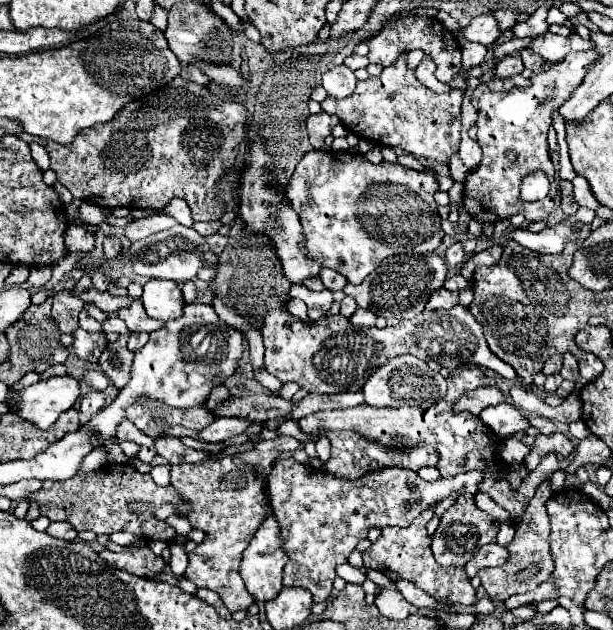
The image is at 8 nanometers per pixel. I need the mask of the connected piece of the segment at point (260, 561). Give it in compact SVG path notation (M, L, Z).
M268 512L268 516L260 524L260 528L256 530L250 546L244 550L244 556L242 556L240 576L242 576L248 592L260 602L276 598L276 594L282 590L282 568L286 562L288 562L288 554L282 546L280 526L276 524L276 518L272 516L272 512Z

